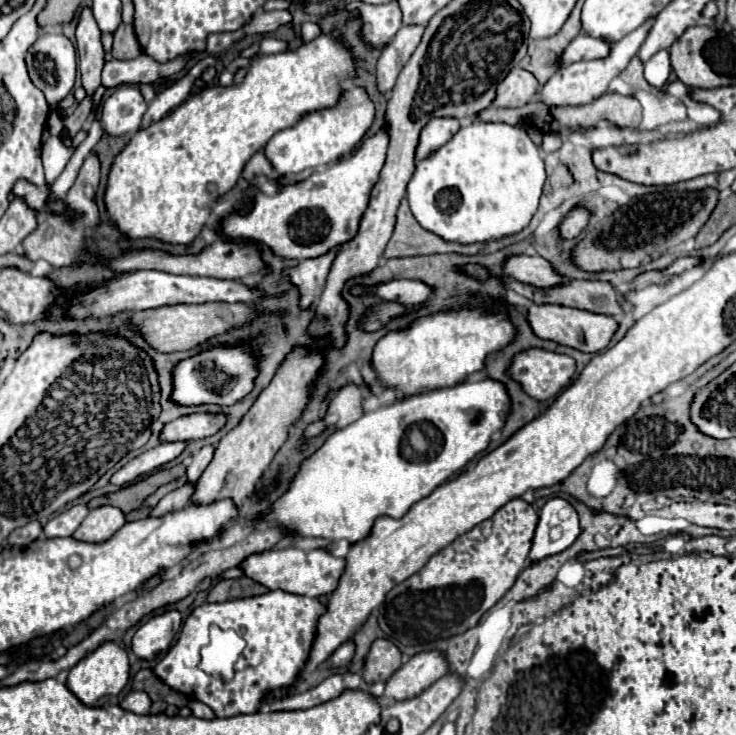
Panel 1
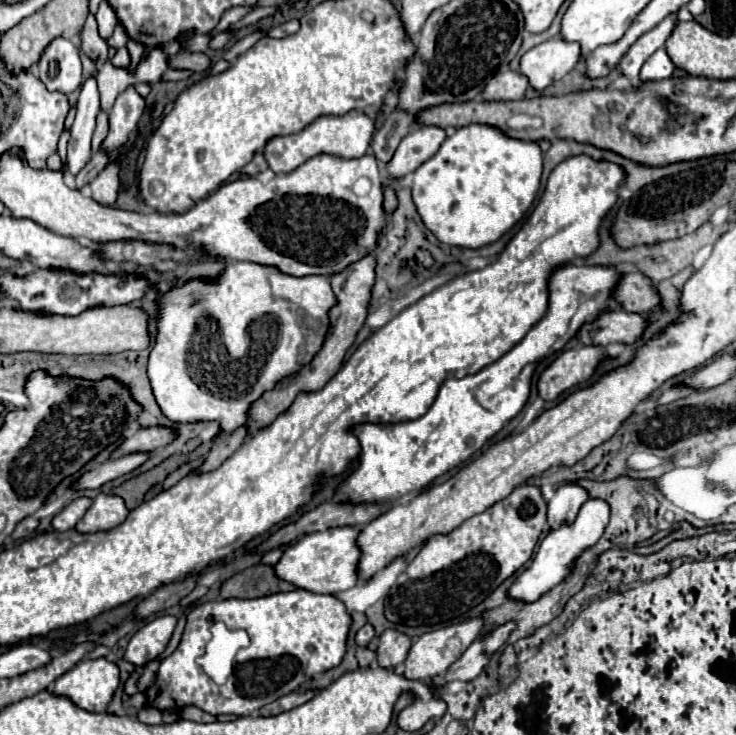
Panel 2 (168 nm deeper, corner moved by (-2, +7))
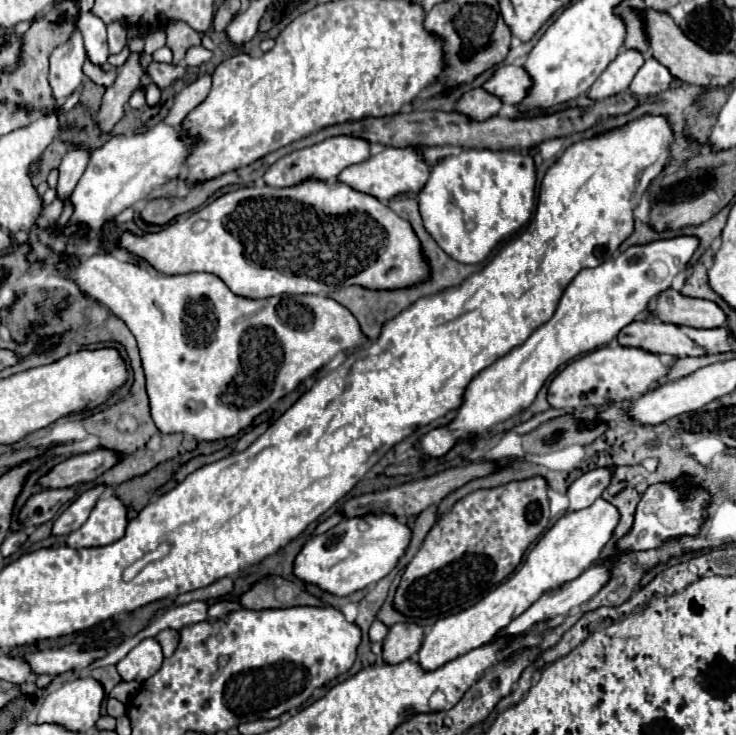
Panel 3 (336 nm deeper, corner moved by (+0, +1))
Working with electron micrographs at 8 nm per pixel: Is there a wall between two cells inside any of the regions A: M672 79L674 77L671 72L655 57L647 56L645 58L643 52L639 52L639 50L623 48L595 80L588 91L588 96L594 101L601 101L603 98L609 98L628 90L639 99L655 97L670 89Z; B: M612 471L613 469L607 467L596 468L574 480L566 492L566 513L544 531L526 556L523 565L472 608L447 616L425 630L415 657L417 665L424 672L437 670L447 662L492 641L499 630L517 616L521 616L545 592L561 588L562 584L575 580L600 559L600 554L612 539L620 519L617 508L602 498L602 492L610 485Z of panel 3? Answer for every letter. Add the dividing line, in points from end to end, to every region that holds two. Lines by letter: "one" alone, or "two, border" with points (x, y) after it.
A: two, border (646, 58), (632, 77), (628, 89)
B: two, border (601, 497), (597, 497), (581, 509), (566, 511)

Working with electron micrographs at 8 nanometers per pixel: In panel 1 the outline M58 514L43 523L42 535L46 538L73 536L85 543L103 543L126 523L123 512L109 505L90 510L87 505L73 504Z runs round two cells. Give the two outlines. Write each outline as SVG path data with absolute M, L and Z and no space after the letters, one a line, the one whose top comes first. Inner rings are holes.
M73 504L54 514L53 519L48 518L42 526L42 535L46 538L64 538L72 536L81 525L83 519L89 514L87 505Z
M109 505L96 507L89 510L89 514L72 536L77 541L85 543L103 543L125 525L125 519L125 515L117 507Z

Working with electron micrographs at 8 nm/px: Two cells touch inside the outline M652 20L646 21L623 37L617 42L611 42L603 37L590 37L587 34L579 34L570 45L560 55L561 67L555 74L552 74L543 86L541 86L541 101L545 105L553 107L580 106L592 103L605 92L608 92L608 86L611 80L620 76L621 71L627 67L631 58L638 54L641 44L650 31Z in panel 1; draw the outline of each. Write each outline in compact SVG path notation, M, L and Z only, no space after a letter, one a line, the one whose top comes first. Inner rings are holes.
M652 20L646 21L634 29L632 33L629 33L623 37L623 39L612 42L610 49L610 55L607 58L594 59L591 61L581 60L576 61L570 65L561 66L555 74L552 74L543 86L541 86L541 101L545 105L551 105L553 107L565 107L569 106L580 106L588 103L592 103L598 97L601 97L605 92L608 92L608 86L610 85L611 80L617 76L620 76L621 71L627 67L631 58L635 54L638 54L641 44L646 38L647 32L650 31L652 26Z
M579 34L560 55L561 66L576 63L576 61L607 58L610 55L612 42L603 37L590 37Z

